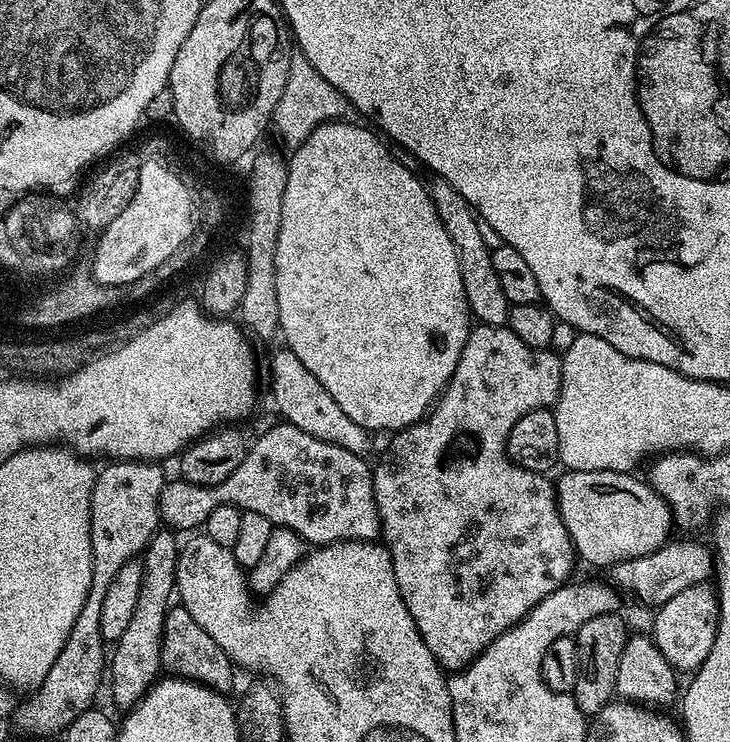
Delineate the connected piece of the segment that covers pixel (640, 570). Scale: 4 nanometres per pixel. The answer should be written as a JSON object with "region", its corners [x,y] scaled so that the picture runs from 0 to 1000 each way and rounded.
{"region":[[[953,725],[932,726],[937,728],[922,726],[890,747],[879,747],[874,752],[837,761],[837,786],[851,799],[862,798],[868,807],[878,809],[882,814],[903,817],[918,811],[918,806],[923,806],[923,801],[932,799],[933,795],[940,795],[940,790],[974,783],[978,776],[977,740],[968,732],[958,733]]]}

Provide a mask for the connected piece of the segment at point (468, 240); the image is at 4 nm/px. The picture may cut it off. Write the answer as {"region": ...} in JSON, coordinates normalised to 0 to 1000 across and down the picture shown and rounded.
{"region":[[[601,240],[593,244],[593,248],[585,249],[586,260],[595,272],[595,283],[600,283],[600,294],[605,294],[611,315],[616,315],[616,326],[622,326],[622,337],[627,342],[627,364],[633,368],[633,391],[638,391],[642,422],[666,439],[692,441],[699,411],[692,394],[688,392],[688,384],[682,380],[682,369],[677,365],[674,336],[668,334],[666,325],[660,322],[660,298],[647,275],[638,272],[638,267],[633,267],[633,261],[627,261],[627,256],[616,251],[616,245]]]}

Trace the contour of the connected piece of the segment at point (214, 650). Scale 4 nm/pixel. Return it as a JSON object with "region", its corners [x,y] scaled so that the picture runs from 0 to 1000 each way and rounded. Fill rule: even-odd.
{"region":[[[249,817],[232,818],[222,844],[222,871],[219,872],[219,898],[232,912],[266,916],[279,922],[295,933],[316,934],[318,906],[321,896],[316,887],[307,880],[304,871],[260,833],[260,827]]]}

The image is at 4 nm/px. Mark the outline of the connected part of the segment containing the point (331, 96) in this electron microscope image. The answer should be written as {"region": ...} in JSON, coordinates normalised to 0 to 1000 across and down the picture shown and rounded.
{"region":[[[410,67],[401,69],[397,100],[393,102],[392,116],[388,117],[386,131],[377,144],[374,156],[375,173],[384,178],[395,201],[404,202],[438,167],[470,160],[478,148],[478,137],[467,123],[452,115],[452,111],[425,88],[423,80],[415,71]]]}

